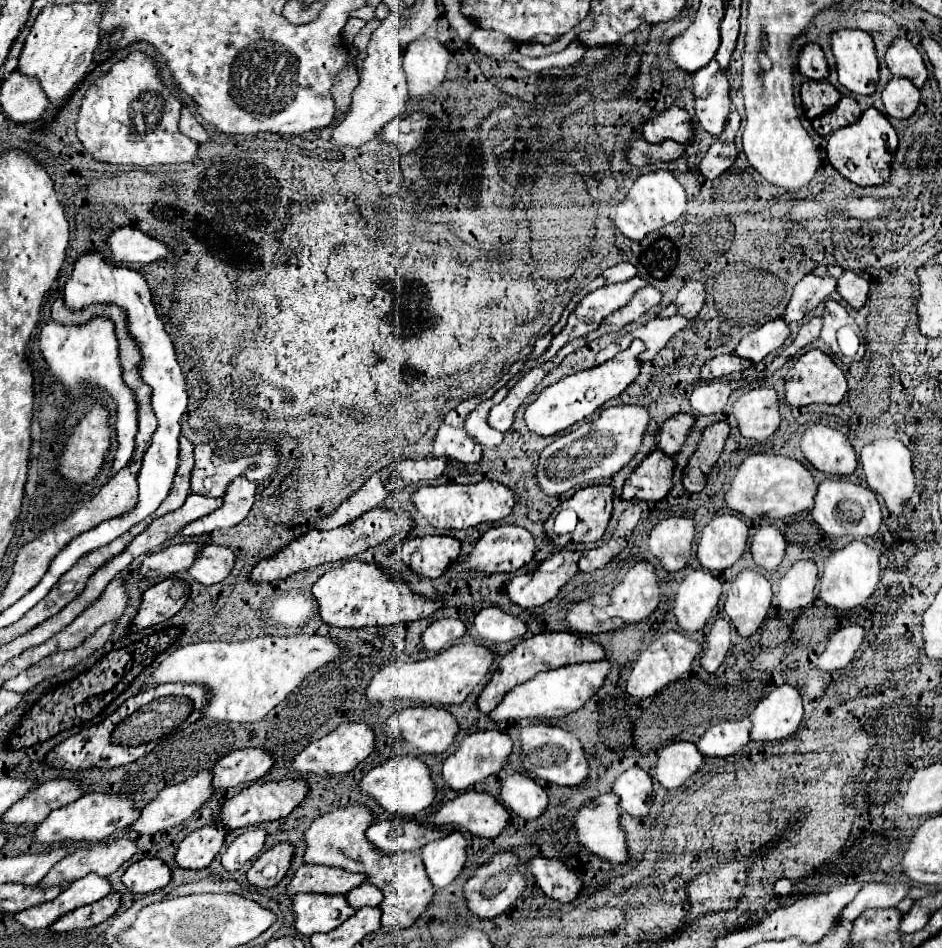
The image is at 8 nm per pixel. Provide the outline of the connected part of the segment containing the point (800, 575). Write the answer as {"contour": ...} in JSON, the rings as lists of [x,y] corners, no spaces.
{"contour":[[[812,561],[794,563],[780,579],[776,601],[784,611],[796,611],[814,601],[814,585],[818,579],[818,569]]]}

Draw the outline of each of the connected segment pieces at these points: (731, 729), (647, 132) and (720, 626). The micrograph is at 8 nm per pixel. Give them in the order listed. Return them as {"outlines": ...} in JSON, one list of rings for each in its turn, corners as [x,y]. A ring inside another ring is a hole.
{"outlines":[[[[750,719],[722,721],[704,733],[702,739],[696,743],[696,747],[702,755],[710,755],[710,757],[734,755],[750,741],[748,737],[750,727],[752,727]]],[[[670,107],[652,115],[646,123],[640,125],[640,131],[646,141],[656,143],[664,139],[674,139],[676,143],[688,143],[692,137],[690,115],[680,107]]],[[[716,619],[710,627],[708,639],[706,639],[706,651],[702,655],[702,667],[708,673],[714,673],[720,663],[724,661],[731,645],[731,625],[726,619]]]]}

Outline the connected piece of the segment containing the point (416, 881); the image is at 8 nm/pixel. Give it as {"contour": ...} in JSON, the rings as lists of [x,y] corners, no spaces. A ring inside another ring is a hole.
{"contour":[[[350,805],[340,807],[324,817],[318,817],[312,821],[312,825],[304,833],[304,863],[318,863],[328,867],[340,867],[352,873],[366,875],[366,881],[376,885],[384,893],[384,903],[380,903],[382,911],[382,925],[386,927],[398,927],[406,929],[410,927],[426,909],[426,905],[432,901],[436,889],[428,881],[428,875],[424,873],[424,865],[420,861],[420,853],[396,853],[396,855],[384,855],[372,849],[370,841],[366,839],[366,829],[372,823],[372,815],[364,805]]]}

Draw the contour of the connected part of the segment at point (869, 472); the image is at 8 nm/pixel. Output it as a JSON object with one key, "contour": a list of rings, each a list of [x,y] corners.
{"contour":[[[876,439],[876,441],[862,447],[860,463],[864,467],[868,487],[884,499],[886,507],[892,513],[898,515],[902,511],[904,503],[914,493],[914,473],[912,473],[912,453],[910,453],[910,449],[900,439]]]}

